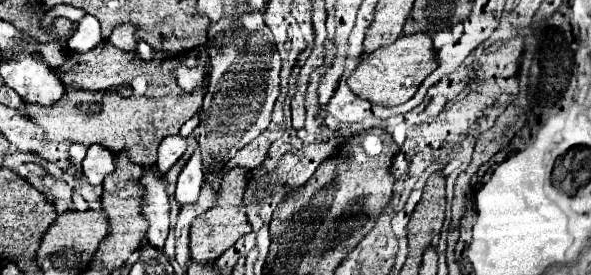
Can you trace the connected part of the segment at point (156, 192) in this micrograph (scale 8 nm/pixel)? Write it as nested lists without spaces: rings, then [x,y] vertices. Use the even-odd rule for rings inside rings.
[[[145,170],[143,176],[139,178],[139,184],[141,188],[145,190],[143,194],[143,218],[149,222],[149,228],[147,228],[147,240],[157,246],[157,248],[163,248],[163,242],[167,238],[167,232],[169,232],[169,196],[167,196],[167,180],[165,176],[157,174],[155,170]]]

